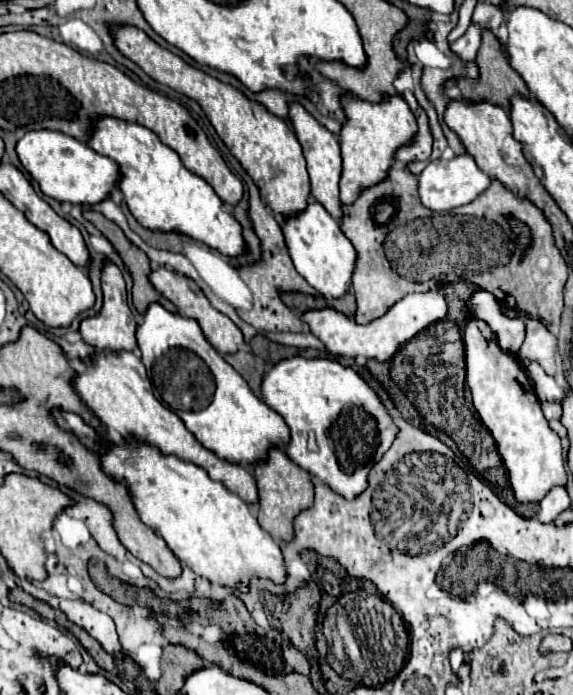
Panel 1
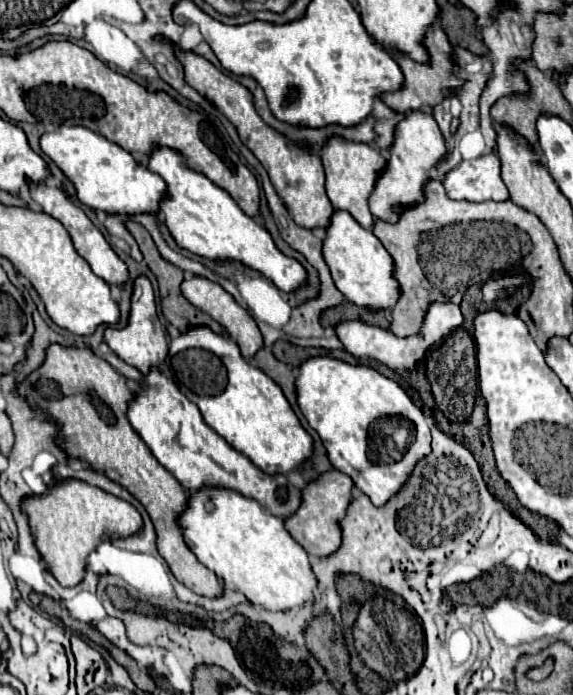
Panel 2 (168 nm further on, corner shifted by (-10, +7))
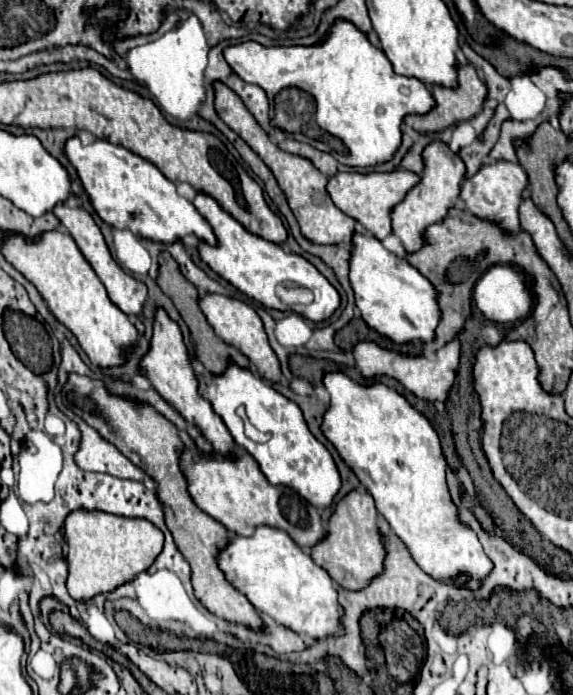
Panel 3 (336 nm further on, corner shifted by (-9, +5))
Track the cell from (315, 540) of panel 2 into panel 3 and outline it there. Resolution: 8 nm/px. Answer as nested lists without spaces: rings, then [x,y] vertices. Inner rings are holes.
[[[354,489],[346,493],[334,507],[326,525],[324,537],[310,547],[310,557],[316,565],[326,569],[326,573],[344,589],[362,589],[374,575],[382,571],[384,547],[380,541],[376,525],[376,507],[370,493],[364,489]]]

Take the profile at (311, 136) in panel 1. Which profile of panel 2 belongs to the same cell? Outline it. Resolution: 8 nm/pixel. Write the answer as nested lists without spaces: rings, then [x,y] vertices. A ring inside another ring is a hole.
[[[329,139],[320,153],[320,158],[325,172],[325,189],[329,201],[334,209],[343,209],[355,217],[355,221],[365,227],[373,229],[375,217],[367,209],[367,197],[375,187],[375,181],[383,175],[387,159],[363,143],[351,143],[343,139]]]

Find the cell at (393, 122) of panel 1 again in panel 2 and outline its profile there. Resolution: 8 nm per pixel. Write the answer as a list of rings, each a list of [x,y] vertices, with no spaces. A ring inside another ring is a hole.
[[[409,113],[397,125],[395,143],[387,157],[387,167],[369,197],[371,213],[377,219],[387,221],[387,223],[399,221],[403,209],[415,207],[415,205],[419,205],[419,201],[423,201],[423,197],[425,197],[423,189],[425,189],[427,181],[431,179],[429,171],[433,167],[437,167],[439,163],[443,163],[445,155],[447,155],[445,139],[443,139],[443,133],[441,133],[439,125],[435,123],[435,119],[429,113]]]

